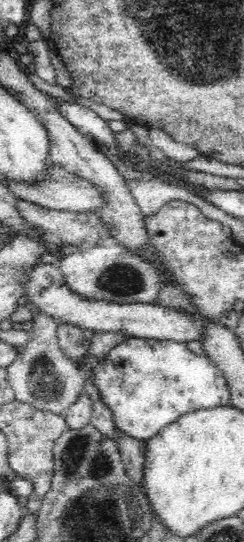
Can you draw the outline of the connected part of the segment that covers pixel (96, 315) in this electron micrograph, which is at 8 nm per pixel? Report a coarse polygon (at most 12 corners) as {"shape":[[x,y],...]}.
{"shape":[[58,263],[34,270],[26,296],[83,330],[188,342],[193,318],[153,302],[80,301]]}

